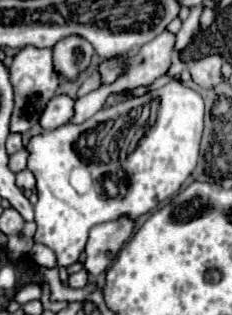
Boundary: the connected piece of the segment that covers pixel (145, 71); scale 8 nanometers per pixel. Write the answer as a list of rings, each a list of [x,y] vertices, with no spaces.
[[[163,31],[159,37],[143,45],[137,53],[125,59],[127,73],[121,73],[115,83],[103,85],[103,99],[109,93],[133,91],[137,87],[149,87],[155,79],[167,75],[171,67],[171,55],[175,51],[175,33]]]

